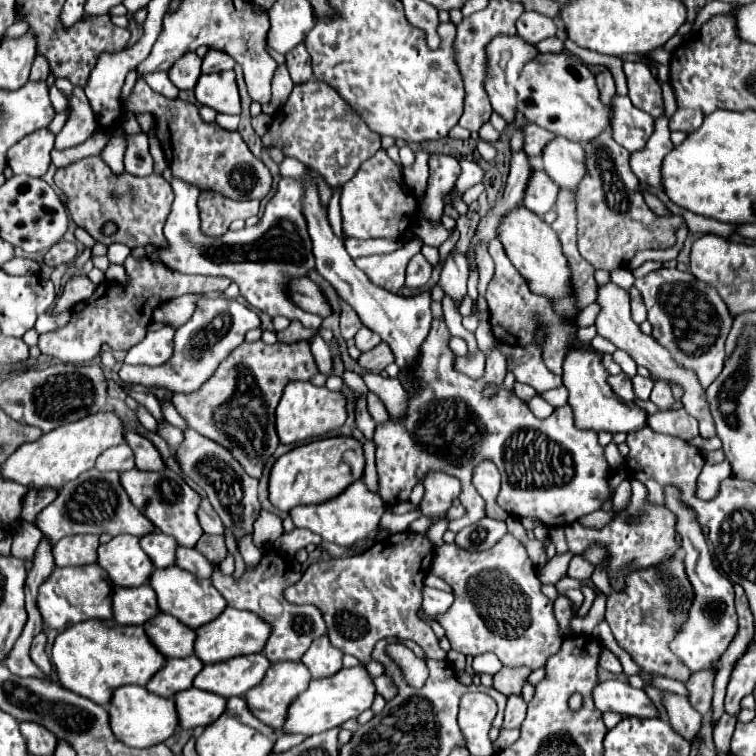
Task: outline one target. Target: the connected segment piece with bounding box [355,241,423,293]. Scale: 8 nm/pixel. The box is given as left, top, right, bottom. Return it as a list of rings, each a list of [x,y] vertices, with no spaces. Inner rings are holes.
[[[409,241],[403,245],[403,249],[397,249],[393,253],[385,253],[385,255],[361,257],[355,263],[367,277],[371,277],[371,281],[377,287],[383,287],[383,289],[395,293],[403,287],[405,267],[407,267],[409,259],[421,251],[421,245],[423,245],[421,241]]]

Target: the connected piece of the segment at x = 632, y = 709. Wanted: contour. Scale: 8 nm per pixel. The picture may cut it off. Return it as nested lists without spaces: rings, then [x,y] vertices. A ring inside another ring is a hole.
[[[619,679],[599,683],[593,691],[593,699],[595,699],[595,707],[601,713],[615,711],[621,715],[645,717],[645,719],[659,717],[659,709],[655,707],[653,701],[649,701],[643,689],[635,689],[629,683]]]

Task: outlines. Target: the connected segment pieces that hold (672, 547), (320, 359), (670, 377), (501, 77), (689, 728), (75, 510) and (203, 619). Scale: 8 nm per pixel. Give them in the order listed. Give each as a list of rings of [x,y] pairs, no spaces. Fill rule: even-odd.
[[[633,481],[631,487],[633,487],[631,505],[623,513],[619,513],[615,517],[615,521],[609,523],[607,527],[603,527],[601,531],[585,529],[579,523],[573,523],[573,525],[565,527],[567,545],[569,545],[569,551],[573,551],[573,553],[585,551],[587,545],[591,545],[593,541],[607,545],[607,551],[609,551],[609,557],[611,557],[611,565],[609,565],[607,575],[611,577],[611,583],[613,583],[615,591],[621,591],[625,587],[625,575],[629,575],[633,569],[657,565],[659,561],[679,553],[679,545],[675,543],[675,515],[669,513],[669,509],[665,509],[663,505],[647,505],[645,485]],[[631,515],[641,517],[641,521],[631,523],[629,521]],[[627,563],[633,563],[633,567],[627,567]]]
[[[315,335],[309,342],[313,357],[319,365],[319,371],[323,375],[333,375],[333,357],[331,357],[331,351],[329,351],[329,343],[325,343],[321,339],[321,335]]]
[[[607,283],[607,285],[601,285],[599,289],[599,297],[597,297],[597,303],[601,305],[601,313],[595,321],[595,327],[597,327],[597,333],[605,339],[609,339],[613,345],[617,345],[619,349],[623,349],[625,353],[629,353],[637,365],[649,369],[651,377],[653,379],[661,379],[661,381],[667,381],[669,385],[679,385],[683,389],[683,395],[681,395],[681,403],[685,407],[685,411],[689,415],[693,415],[697,421],[699,421],[699,435],[701,437],[715,437],[715,425],[713,425],[713,415],[709,415],[709,401],[705,397],[705,389],[699,385],[697,381],[697,375],[693,373],[693,369],[685,369],[683,365],[677,365],[677,361],[673,361],[671,353],[661,347],[657,341],[653,341],[653,335],[645,335],[639,325],[631,319],[629,315],[629,303],[631,303],[631,297],[629,297],[629,291],[617,287],[615,283]]]
[[[499,35],[495,37],[489,47],[487,47],[487,55],[489,55],[489,77],[485,81],[485,89],[489,93],[489,99],[491,99],[491,105],[493,105],[493,111],[499,113],[505,123],[513,123],[515,121],[515,115],[517,115],[517,77],[521,75],[521,65],[525,65],[525,61],[529,61],[529,57],[535,57],[539,51],[525,43],[521,37],[507,37],[507,35]]]
[[[667,695],[665,709],[669,713],[669,723],[675,733],[681,733],[687,741],[693,741],[701,729],[701,715],[689,705],[689,699],[681,695]]]
[[[89,469],[77,479],[69,481],[69,485],[59,491],[59,497],[37,515],[35,523],[51,543],[57,543],[63,537],[77,533],[109,533],[113,537],[125,533],[145,537],[145,533],[155,533],[155,525],[131,503],[129,495],[125,493],[119,473],[101,473],[97,469]]]
[[[179,567],[155,569],[155,571],[151,573],[149,585],[151,585],[153,591],[157,593],[159,611],[177,617],[183,625],[189,625],[191,629],[197,629],[197,627],[201,627],[201,625],[213,621],[213,619],[219,617],[219,615],[223,613],[223,609],[227,607],[225,599],[223,599],[221,593],[213,587],[211,581],[199,581],[197,577],[193,577],[191,573],[187,573],[187,571],[179,569]]]

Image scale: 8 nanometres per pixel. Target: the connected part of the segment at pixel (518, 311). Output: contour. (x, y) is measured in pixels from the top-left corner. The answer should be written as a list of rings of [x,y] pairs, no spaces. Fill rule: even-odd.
[[[493,239],[489,243],[489,255],[495,261],[495,273],[487,287],[485,299],[487,299],[489,311],[491,311],[491,327],[493,327],[495,339],[505,345],[533,345],[533,343],[537,343],[535,333],[541,329],[545,335],[545,339],[541,343],[543,361],[549,367],[549,371],[561,375],[561,363],[569,351],[569,337],[575,333],[575,327],[569,325],[567,321],[563,321],[553,311],[553,307],[549,305],[549,301],[545,297],[533,295],[529,291],[527,281],[511,265],[509,257],[505,257],[505,249],[501,249],[501,241]]]

